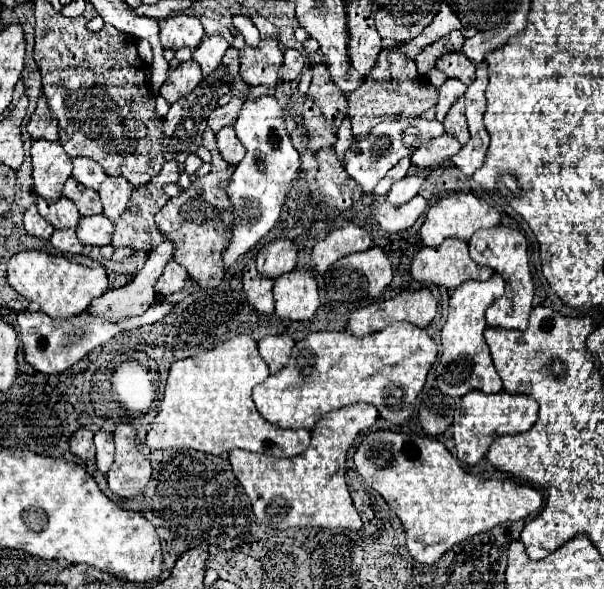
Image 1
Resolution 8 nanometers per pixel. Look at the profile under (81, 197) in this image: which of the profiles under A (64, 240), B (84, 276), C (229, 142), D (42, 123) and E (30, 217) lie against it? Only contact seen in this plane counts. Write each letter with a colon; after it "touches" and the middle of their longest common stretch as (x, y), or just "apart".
A: apart
B: apart
C: apart
D: apart
E: apart

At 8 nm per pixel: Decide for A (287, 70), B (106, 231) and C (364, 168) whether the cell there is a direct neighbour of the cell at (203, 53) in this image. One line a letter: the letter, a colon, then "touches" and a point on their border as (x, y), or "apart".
A: apart
B: apart
C: apart

